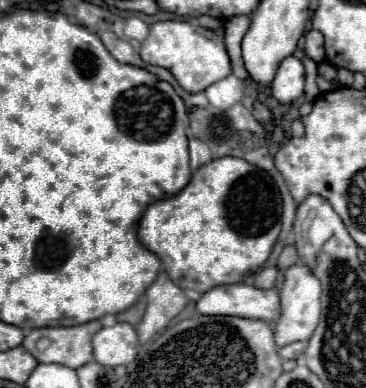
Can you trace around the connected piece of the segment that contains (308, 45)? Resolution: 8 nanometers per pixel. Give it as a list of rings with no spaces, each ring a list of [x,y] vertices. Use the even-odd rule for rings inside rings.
[[[309,30],[305,34],[305,54],[313,58],[315,62],[321,62],[325,58],[323,52],[323,34],[319,30]]]

